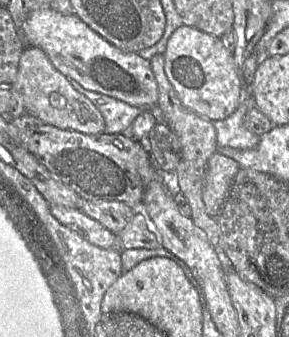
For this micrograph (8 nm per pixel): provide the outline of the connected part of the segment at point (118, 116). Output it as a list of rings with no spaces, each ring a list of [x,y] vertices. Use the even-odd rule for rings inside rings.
[[[68,79],[71,85],[101,112],[105,121],[106,134],[127,133],[137,116],[147,108],[131,106],[119,99],[83,88],[74,79]]]

